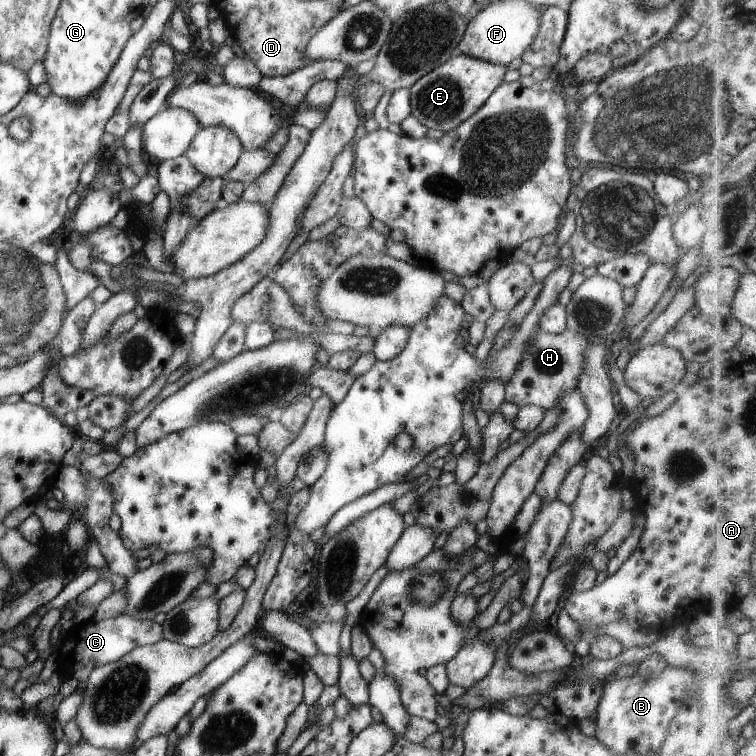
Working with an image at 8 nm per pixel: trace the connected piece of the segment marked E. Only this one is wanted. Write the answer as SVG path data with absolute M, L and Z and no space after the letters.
M459 53L408 86L410 114L426 130L433 128L447 132L469 118L485 102L491 91L502 81L506 70L506 66Z

